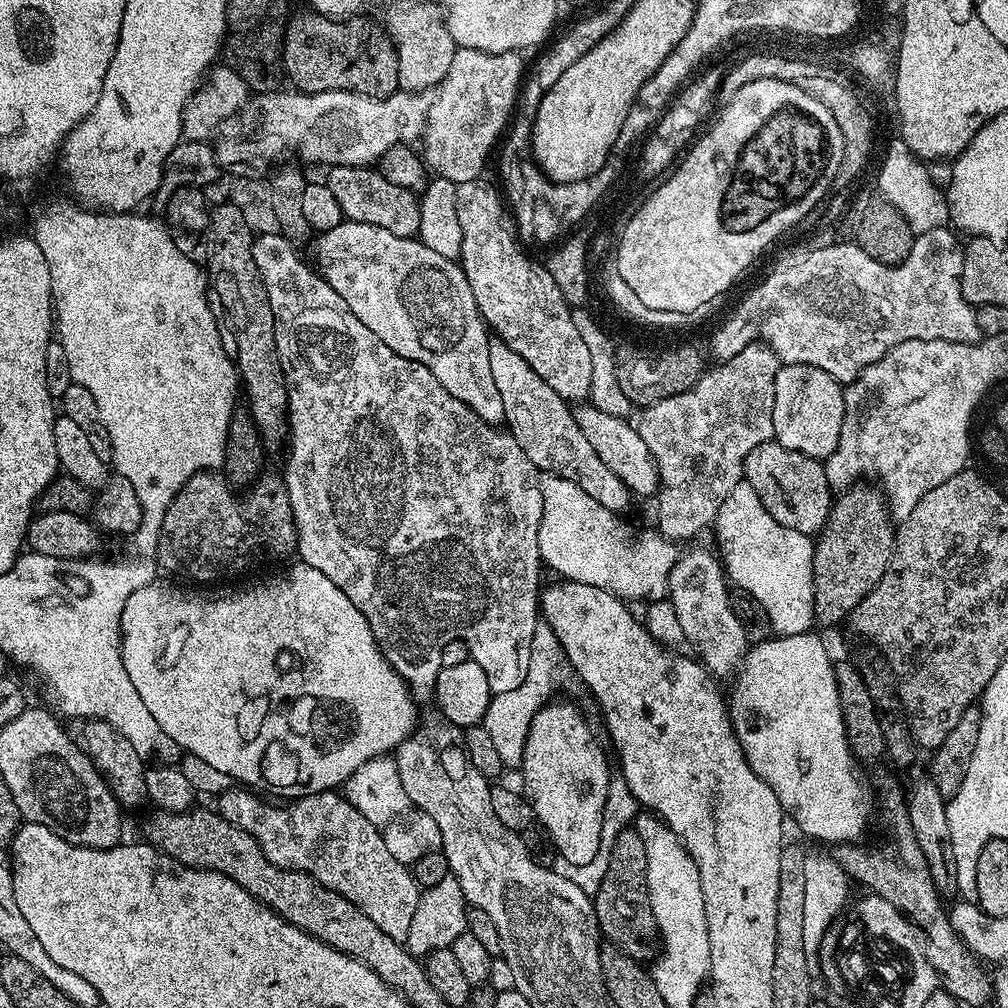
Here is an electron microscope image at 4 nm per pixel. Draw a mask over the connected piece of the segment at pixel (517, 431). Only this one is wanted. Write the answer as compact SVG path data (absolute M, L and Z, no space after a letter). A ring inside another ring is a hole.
M489 339L490 374L494 374L494 386L498 386L498 394L502 394L504 407L503 423L507 431L526 450L526 458L544 474L561 476L586 490L594 502L598 502L606 510L624 514L628 503L634 500L628 487L594 454L594 446L590 446L586 434L578 426L569 401L562 399L538 373L533 370L505 340Z

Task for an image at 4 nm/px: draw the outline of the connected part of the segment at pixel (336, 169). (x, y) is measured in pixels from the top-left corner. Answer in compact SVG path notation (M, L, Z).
M337 164L327 169L328 177L326 183L330 194L338 200L341 217L345 220L362 222L370 226L378 226L382 230L390 230L390 234L395 236L415 237L420 228L420 206L418 196L411 188L396 186L390 182L390 178L384 176L383 171L377 170L372 166L357 166L354 164Z

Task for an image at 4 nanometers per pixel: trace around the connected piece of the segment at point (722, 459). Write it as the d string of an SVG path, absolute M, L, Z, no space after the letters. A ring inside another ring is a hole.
M757 342L715 366L717 368L709 367L690 390L647 405L641 411L644 413L638 423L642 442L646 442L660 472L661 489L655 501L656 516L660 519L658 531L673 542L688 540L715 521L727 495L744 480L746 454L750 454L754 446L762 446L762 442L774 437L774 382L782 367L776 351L763 342Z

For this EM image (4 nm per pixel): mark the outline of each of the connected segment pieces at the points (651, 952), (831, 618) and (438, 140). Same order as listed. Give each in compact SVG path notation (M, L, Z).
M635 827L624 828L618 838L614 838L610 866L606 866L606 874L594 893L594 903L596 926L607 943L641 962L651 961L657 955L658 933L646 882L646 846Z
M865 483L853 484L835 497L824 528L815 537L813 550L813 610L815 623L840 624L882 582L896 545L896 528L886 498Z
M457 47L454 54L454 62L450 62L450 70L447 78L435 89L434 95L431 97L432 105L428 111L428 122L424 125L424 134L422 137L422 145L424 144L424 152L422 151L422 160L429 169L433 168L436 176L446 178L455 184L462 182L470 182L477 179L481 175L480 172L484 168L484 163L488 160L488 155L492 152L492 147L497 147L498 141L505 135L506 129L509 127L510 121L514 115L514 109L517 105L517 99L522 91L522 81L526 76L526 64L524 68L523 55L520 52L483 52L482 50L474 50L473 48Z

